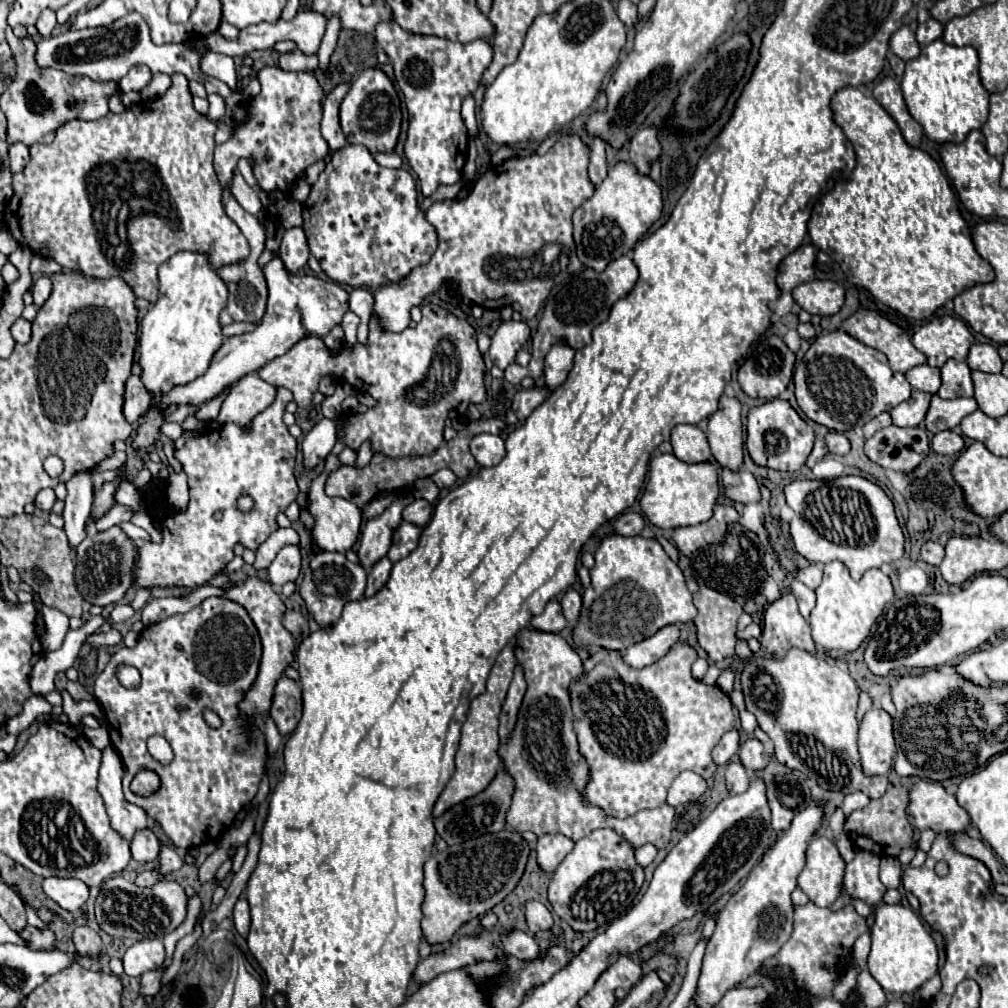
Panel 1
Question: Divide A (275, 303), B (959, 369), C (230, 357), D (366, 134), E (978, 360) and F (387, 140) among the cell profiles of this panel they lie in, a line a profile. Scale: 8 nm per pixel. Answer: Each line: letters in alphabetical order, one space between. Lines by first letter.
A C
B
D F
E

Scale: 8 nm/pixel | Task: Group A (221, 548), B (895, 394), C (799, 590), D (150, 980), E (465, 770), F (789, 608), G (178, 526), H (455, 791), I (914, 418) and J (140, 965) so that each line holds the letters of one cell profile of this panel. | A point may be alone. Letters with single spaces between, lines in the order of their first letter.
A G
B
C
D
E H
F
I
J

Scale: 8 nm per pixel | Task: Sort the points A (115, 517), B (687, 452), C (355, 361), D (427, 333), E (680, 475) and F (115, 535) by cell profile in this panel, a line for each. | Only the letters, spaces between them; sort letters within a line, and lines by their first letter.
A
B
C D
E
F

